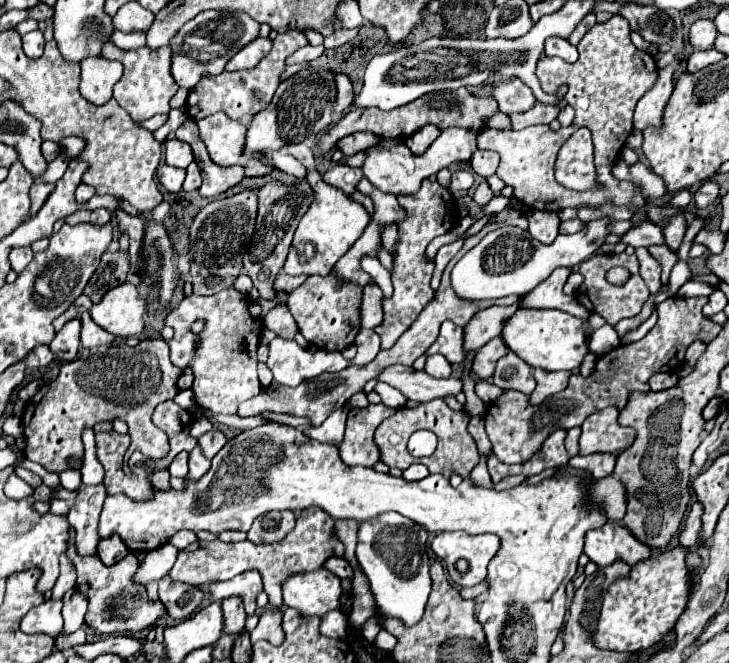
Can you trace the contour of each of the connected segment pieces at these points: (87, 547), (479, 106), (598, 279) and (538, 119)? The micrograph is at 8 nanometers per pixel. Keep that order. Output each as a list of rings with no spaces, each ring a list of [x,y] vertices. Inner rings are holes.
[[[82,485],[68,513],[68,523],[76,531],[76,547],[80,555],[96,553],[96,545],[100,541],[98,519],[104,499],[106,499],[104,485],[96,485],[96,487]]]
[[[466,87],[454,89],[454,91],[438,91],[438,93],[428,93],[416,101],[412,101],[412,105],[402,105],[400,109],[392,109],[392,111],[380,111],[380,109],[356,109],[346,113],[336,125],[332,125],[320,139],[318,139],[318,149],[322,153],[330,151],[342,137],[358,133],[358,131],[370,131],[376,137],[384,137],[384,139],[404,139],[410,137],[412,133],[416,133],[418,129],[422,129],[428,123],[434,123],[440,129],[448,129],[448,127],[464,127],[464,129],[472,129],[472,131],[480,131],[484,127],[482,119],[490,117],[498,111],[496,101],[492,97],[484,97],[478,99],[474,95],[468,93]]]
[[[598,253],[598,255],[592,255],[588,261],[582,261],[578,265],[578,273],[584,277],[584,281],[580,283],[578,287],[578,293],[576,293],[576,299],[584,305],[584,307],[593,307],[593,311],[600,314],[610,325],[616,325],[620,319],[624,317],[634,317],[636,313],[640,313],[644,301],[650,297],[650,291],[644,283],[644,279],[638,275],[638,259],[636,255],[628,255],[628,253],[618,253],[618,255],[604,255],[604,253]],[[612,267],[626,267],[632,277],[628,279],[626,285],[622,287],[616,287],[616,285],[610,285],[606,281],[606,273],[608,269]]]
[[[536,101],[536,105],[524,113],[510,113],[510,121],[512,121],[512,129],[524,129],[530,125],[538,125],[538,123],[552,123],[560,113],[560,107],[554,105],[546,105]]]

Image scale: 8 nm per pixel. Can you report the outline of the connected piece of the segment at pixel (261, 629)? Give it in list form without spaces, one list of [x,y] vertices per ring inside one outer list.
[[[264,609],[260,615],[260,623],[250,633],[252,643],[266,639],[272,645],[280,645],[280,641],[284,641],[284,631],[282,631],[280,623],[282,623],[282,611],[280,609]]]

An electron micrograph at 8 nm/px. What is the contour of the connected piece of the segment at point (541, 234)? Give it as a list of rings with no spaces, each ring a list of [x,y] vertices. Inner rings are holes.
[[[531,210],[528,211],[528,231],[532,233],[532,237],[536,237],[540,243],[550,245],[559,235],[560,218],[555,212]]]

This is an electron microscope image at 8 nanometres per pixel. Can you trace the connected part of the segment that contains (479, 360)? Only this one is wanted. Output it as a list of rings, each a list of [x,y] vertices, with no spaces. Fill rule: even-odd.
[[[500,337],[488,341],[478,353],[476,353],[476,359],[474,359],[474,365],[472,365],[472,371],[478,379],[490,379],[492,373],[494,373],[494,367],[496,367],[496,361],[500,357],[504,357],[508,353],[508,347],[504,347],[504,341],[500,341]]]

